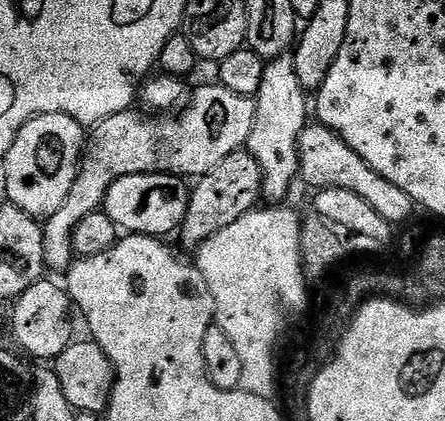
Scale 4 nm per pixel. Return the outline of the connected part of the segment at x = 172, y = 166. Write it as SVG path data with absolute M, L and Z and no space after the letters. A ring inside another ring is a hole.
M217 82L197 89L192 96L190 93L185 107L178 114L159 114L152 118L142 111L135 111L113 114L90 129L73 190L69 190L69 198L61 202L61 210L46 217L43 224L45 265L50 271L52 268L63 274L71 267L73 230L85 214L102 209L103 199L107 197L113 182L142 172L165 172L168 176L184 178L201 177L229 154L240 151L246 145L256 116L252 97L235 94Z

